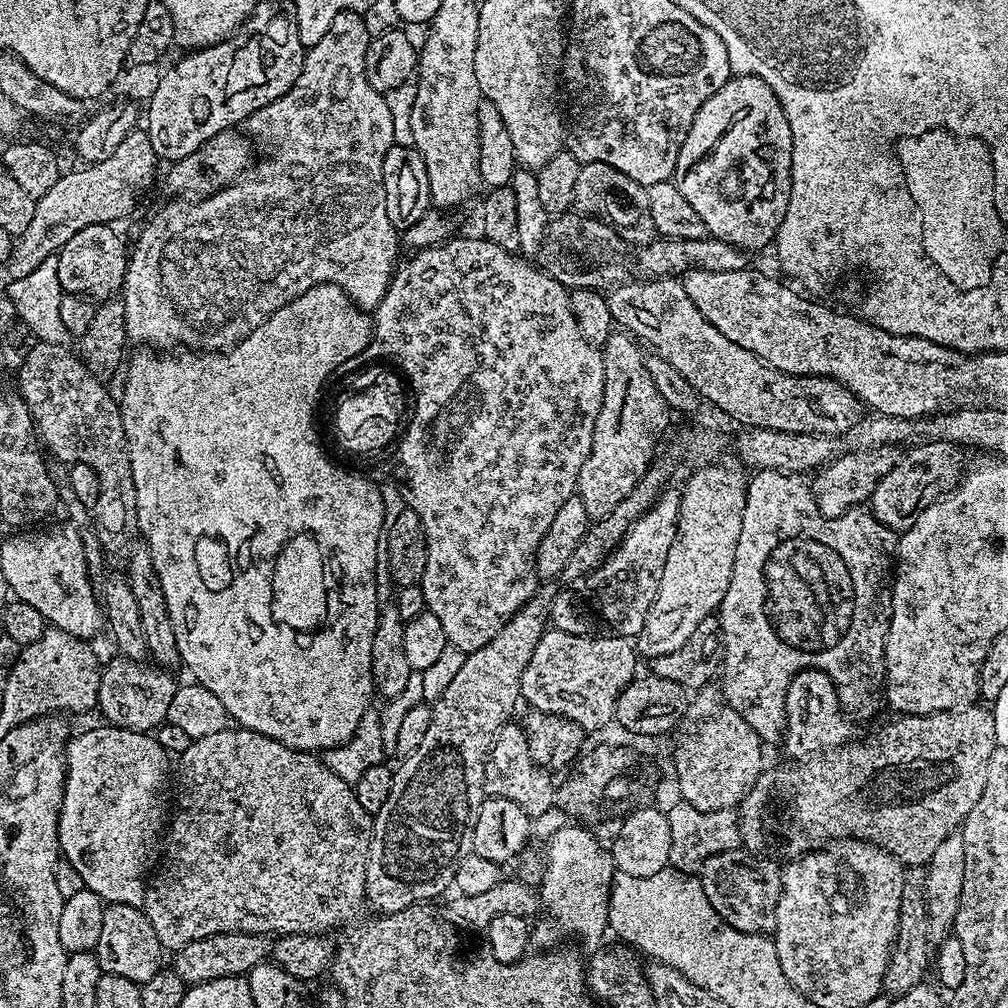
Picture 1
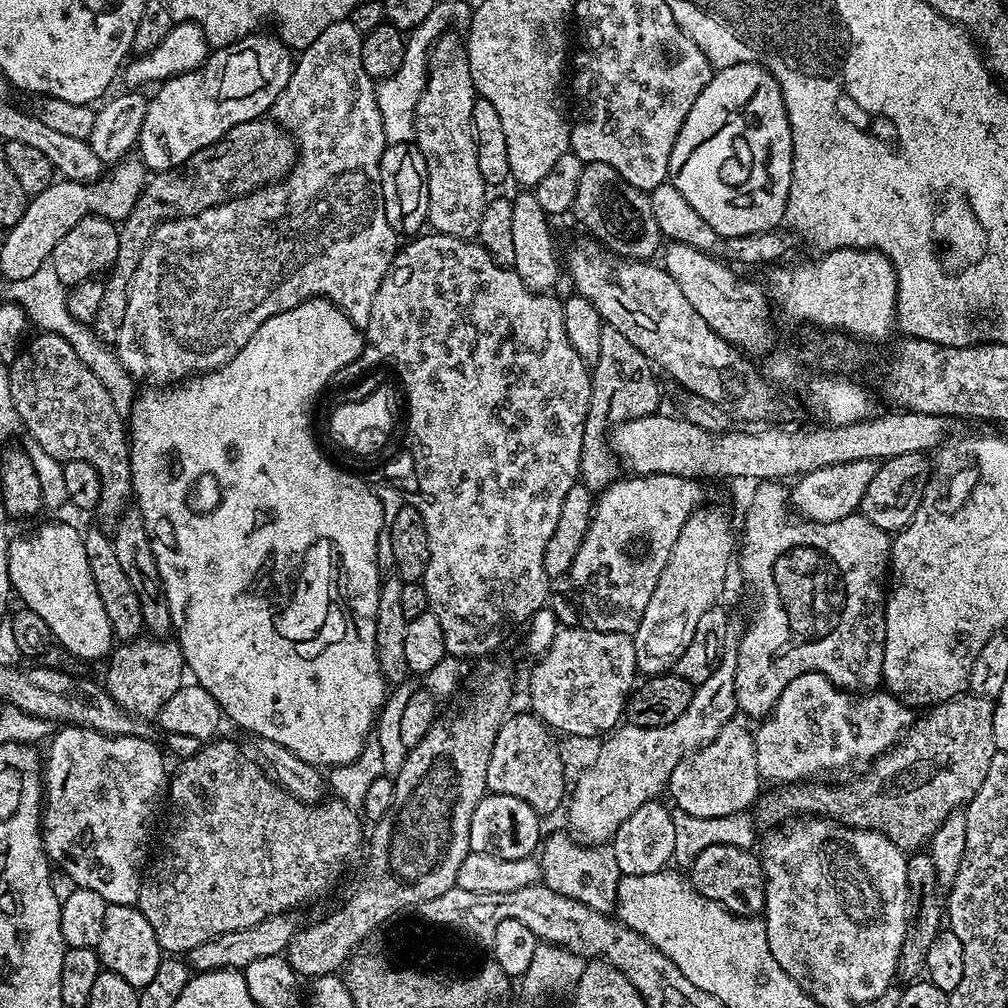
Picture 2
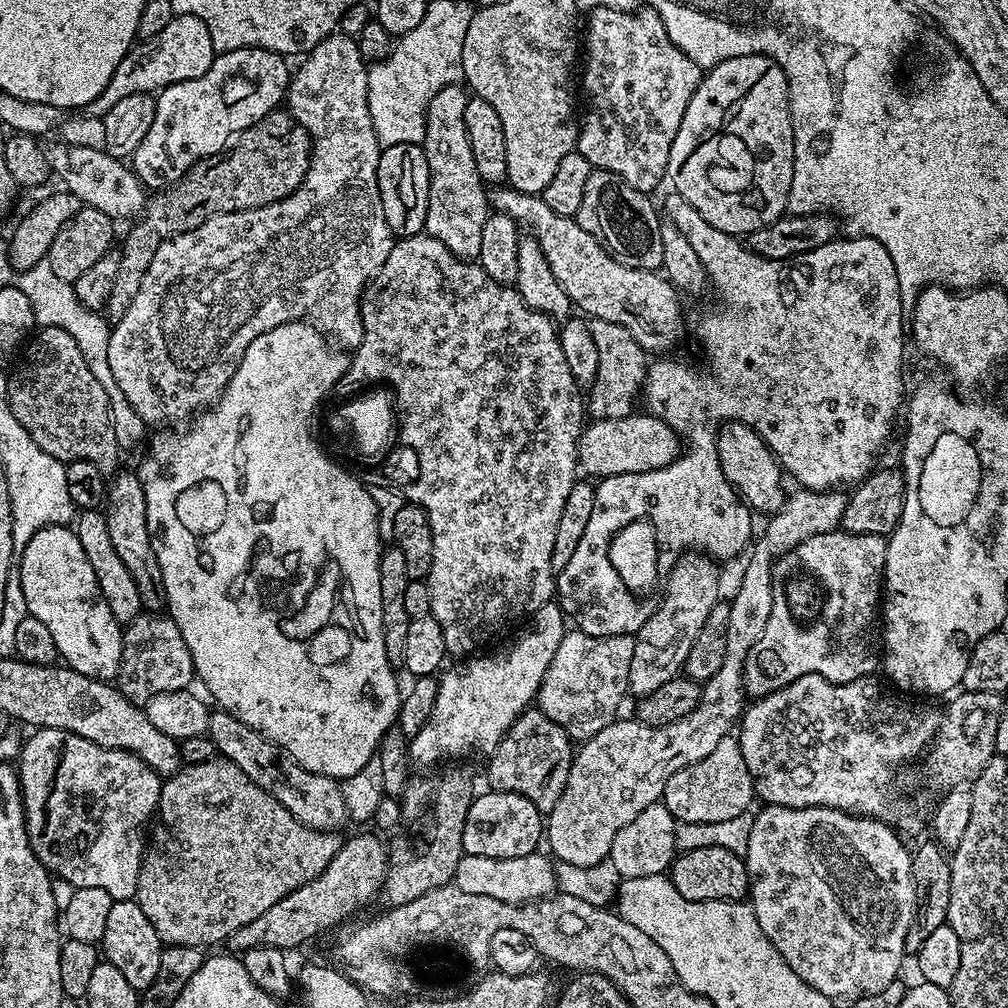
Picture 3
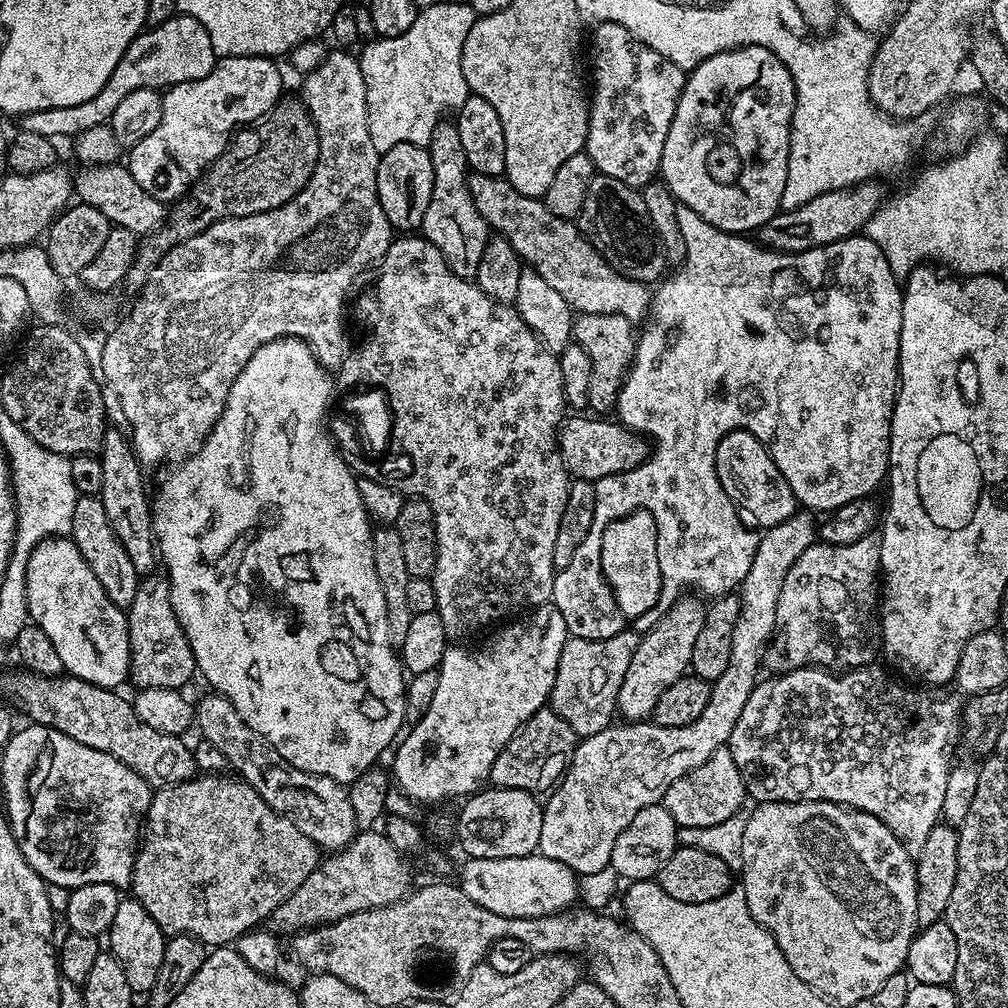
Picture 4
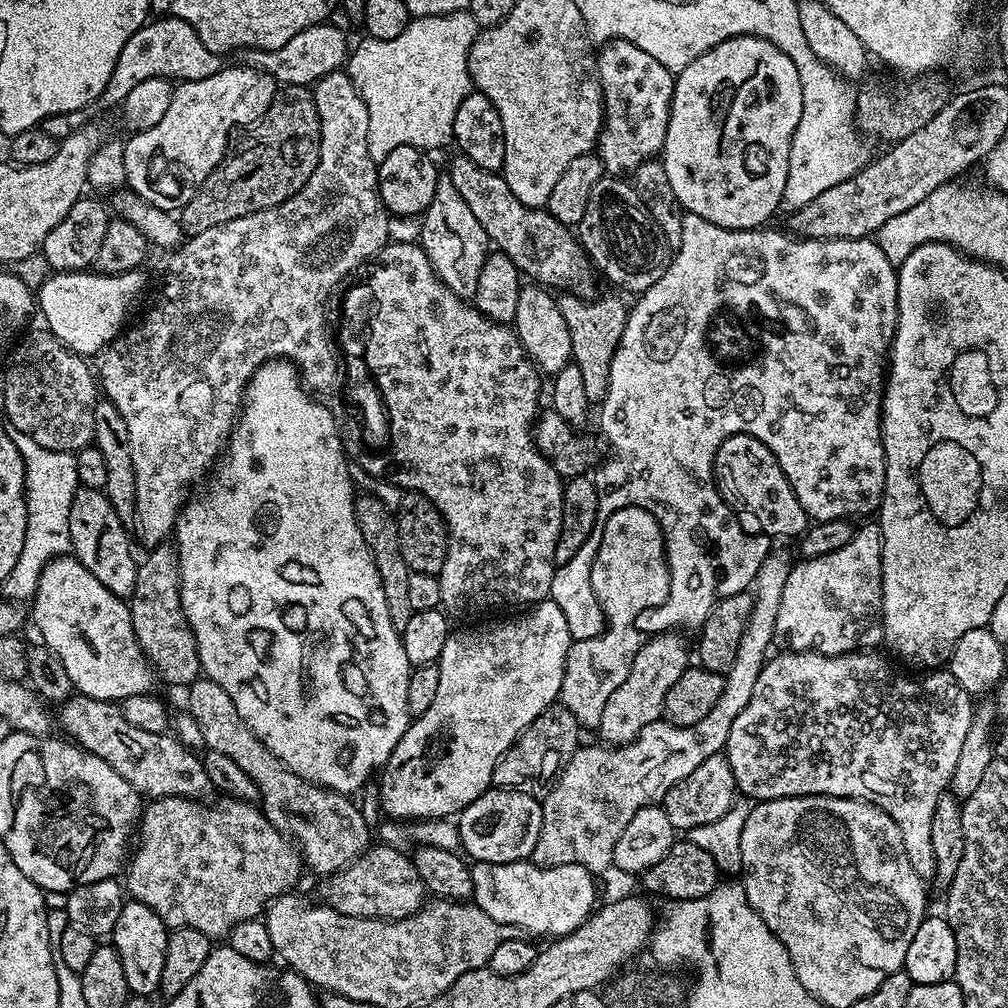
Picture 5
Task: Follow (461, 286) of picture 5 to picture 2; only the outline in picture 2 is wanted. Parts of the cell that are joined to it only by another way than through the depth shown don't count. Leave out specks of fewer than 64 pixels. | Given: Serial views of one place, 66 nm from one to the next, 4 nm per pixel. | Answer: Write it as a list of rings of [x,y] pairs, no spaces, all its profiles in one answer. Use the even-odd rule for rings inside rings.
[[[445,34],[432,46],[428,81],[416,107],[416,139],[428,171],[428,224],[433,233],[475,241],[480,235],[486,185],[478,170],[476,133],[472,131],[474,102],[478,99],[470,78],[468,50],[463,39]]]

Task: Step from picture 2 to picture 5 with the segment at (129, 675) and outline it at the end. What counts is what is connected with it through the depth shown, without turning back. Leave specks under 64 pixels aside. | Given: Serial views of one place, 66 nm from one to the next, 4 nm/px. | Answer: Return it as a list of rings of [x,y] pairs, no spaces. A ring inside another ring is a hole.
[[[171,543],[155,545],[145,560],[139,561],[136,585],[130,597],[132,625],[140,643],[140,649],[152,671],[168,684],[193,684],[201,675],[198,646],[190,622],[182,610],[180,601],[180,559]]]

